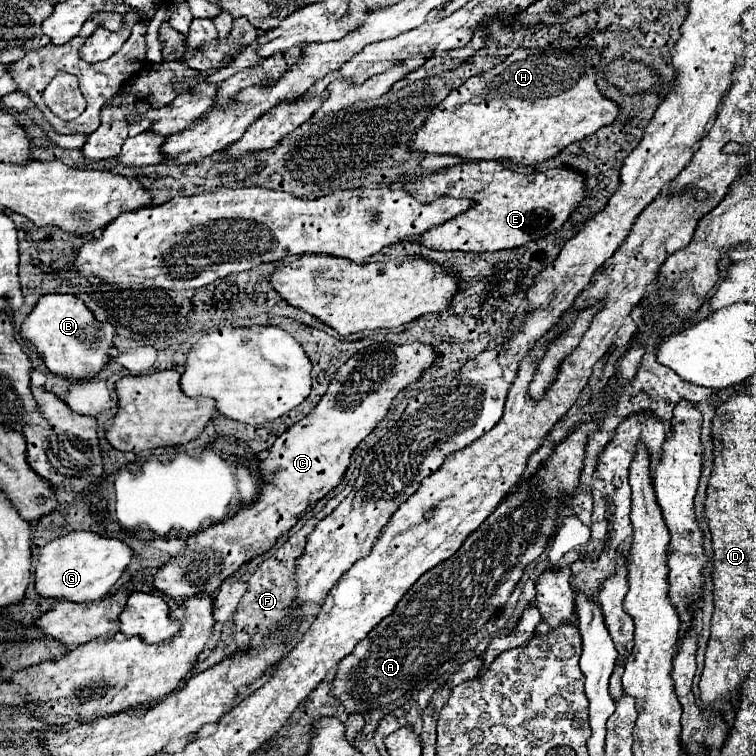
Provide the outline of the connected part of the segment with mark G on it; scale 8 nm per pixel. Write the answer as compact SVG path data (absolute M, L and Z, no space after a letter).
M71 532L67 536L51 540L39 550L39 560L35 568L35 592L43 598L67 602L101 600L121 578L131 558L131 548L117 538L97 536L93 532Z

